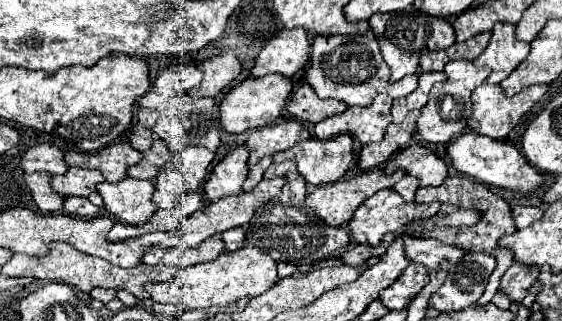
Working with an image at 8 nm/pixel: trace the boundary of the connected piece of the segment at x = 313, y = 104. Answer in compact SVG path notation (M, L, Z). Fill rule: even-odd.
M301 85L289 99L287 111L299 123L319 123L325 117L345 111L347 105L335 99L319 99L309 85Z

